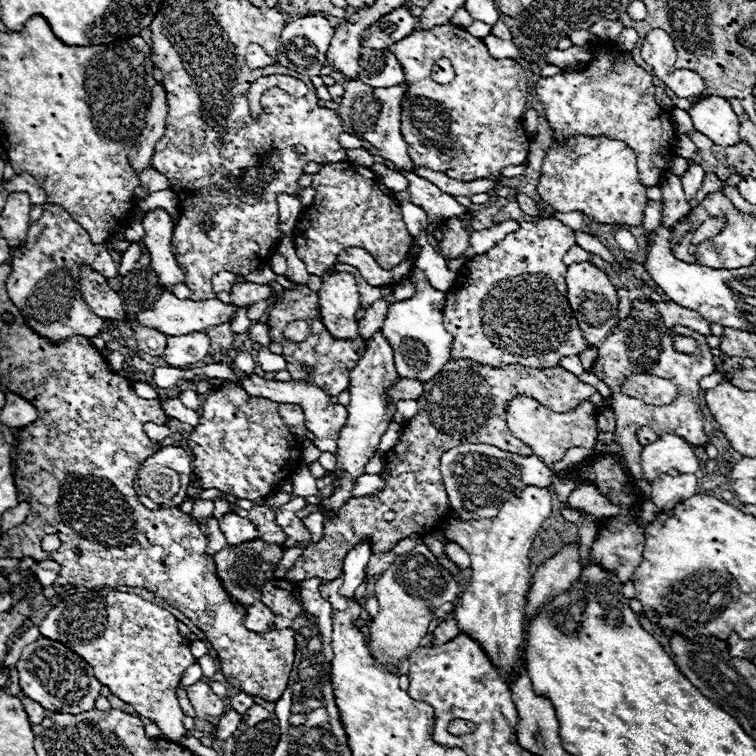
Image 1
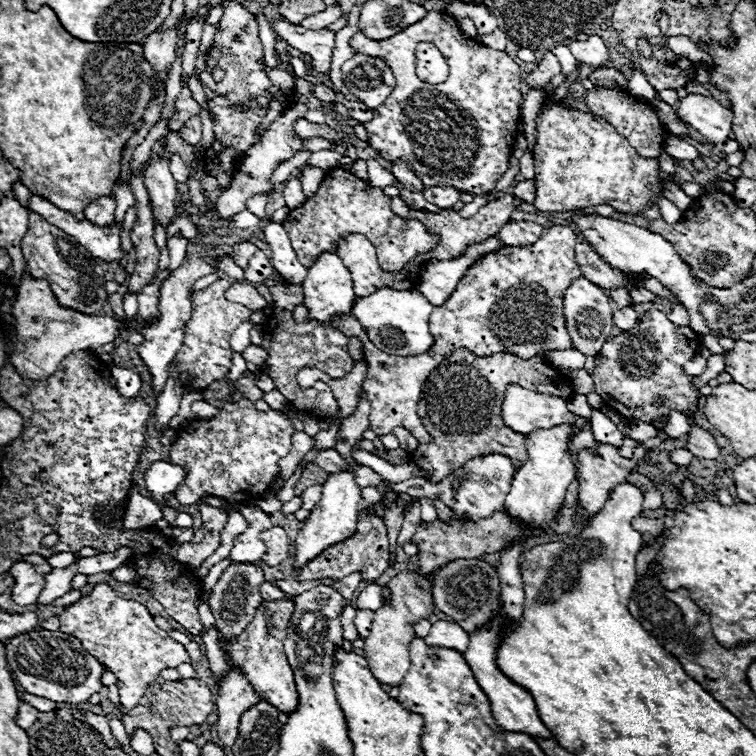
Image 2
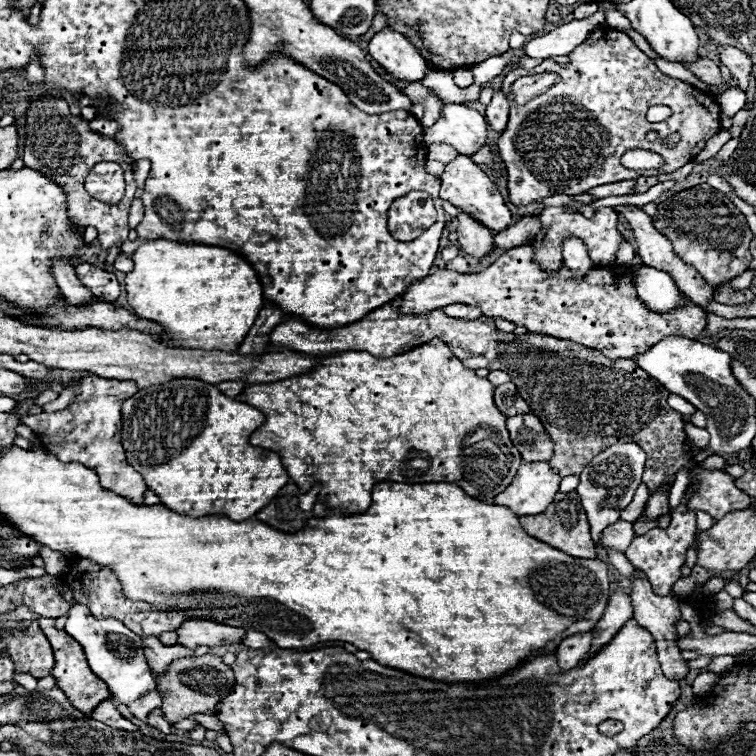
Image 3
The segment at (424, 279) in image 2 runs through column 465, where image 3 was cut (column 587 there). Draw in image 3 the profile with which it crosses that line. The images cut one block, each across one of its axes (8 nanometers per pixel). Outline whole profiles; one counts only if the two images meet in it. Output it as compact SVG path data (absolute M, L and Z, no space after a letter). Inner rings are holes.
M568 238L568 240L564 240L562 248L564 248L564 266L572 272L574 278L582 278L586 272L590 272L594 268L582 240Z

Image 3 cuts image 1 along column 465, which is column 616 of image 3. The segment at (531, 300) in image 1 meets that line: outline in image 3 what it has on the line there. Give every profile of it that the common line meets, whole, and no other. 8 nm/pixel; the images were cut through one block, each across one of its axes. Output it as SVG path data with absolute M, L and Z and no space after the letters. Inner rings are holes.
M526 246L510 248L506 254L502 254L494 264L490 264L486 270L478 274L460 274L454 270L436 270L434 274L428 274L422 280L416 280L408 286L404 296L400 296L402 304L398 306L398 312L402 314L426 314L436 308L444 308L448 304L470 304L480 306L484 316L490 318L504 318L514 322L516 326L526 326L532 334L546 334L554 338L562 338L574 344L582 344L592 350L600 350L606 358L618 360L618 358L634 358L642 352L646 352L650 346L654 346L658 340L666 336L686 336L696 340L704 326L706 326L706 312L700 306L688 304L682 308L674 308L668 314L656 314L648 310L636 296L636 290L632 286L632 268L620 266L616 262L606 266L596 266L592 272L588 272L582 280L574 280L572 274L566 270L566 266L560 268L558 274L546 274L540 270L536 262L532 262L534 250Z

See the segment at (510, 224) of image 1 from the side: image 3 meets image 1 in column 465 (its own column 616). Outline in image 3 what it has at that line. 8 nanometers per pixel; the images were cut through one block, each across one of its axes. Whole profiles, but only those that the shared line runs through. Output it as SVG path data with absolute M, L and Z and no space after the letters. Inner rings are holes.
M622 242L618 254L616 254L616 264L622 266L632 266L632 258L634 258L634 248L628 242Z

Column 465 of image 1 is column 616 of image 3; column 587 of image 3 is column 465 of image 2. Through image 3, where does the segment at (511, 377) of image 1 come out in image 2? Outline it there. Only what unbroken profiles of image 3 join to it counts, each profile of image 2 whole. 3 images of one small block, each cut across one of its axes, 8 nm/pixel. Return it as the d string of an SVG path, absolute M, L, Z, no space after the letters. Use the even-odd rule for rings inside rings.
M458 348L430 374L428 382L424 384L418 416L432 434L432 442L418 444L410 460L422 470L432 468L432 482L440 482L444 476L448 476L448 472L462 468L472 456L486 456L488 452L504 452L504 456L512 456L514 462L526 462L526 438L512 432L500 420L500 406L510 382L542 394L554 394L564 400L572 396L570 378L562 372L556 374L556 370L548 366L542 356L522 360L516 354L494 354L486 358L476 356L466 348Z

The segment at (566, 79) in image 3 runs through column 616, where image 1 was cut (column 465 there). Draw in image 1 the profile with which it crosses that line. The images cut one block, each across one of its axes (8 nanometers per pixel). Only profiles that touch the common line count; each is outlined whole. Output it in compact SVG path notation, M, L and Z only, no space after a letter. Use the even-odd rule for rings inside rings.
M450 24L436 26L430 32L412 32L390 50L398 56L404 70L408 92L402 104L402 136L408 144L408 154L416 166L444 172L448 178L468 182L488 176L500 176L504 166L520 166L528 162L530 138L522 128L522 114L526 112L526 74L524 68L512 58L492 58L480 38L470 36L466 30ZM448 58L454 66L454 80L450 84L436 84L430 78L436 60Z

